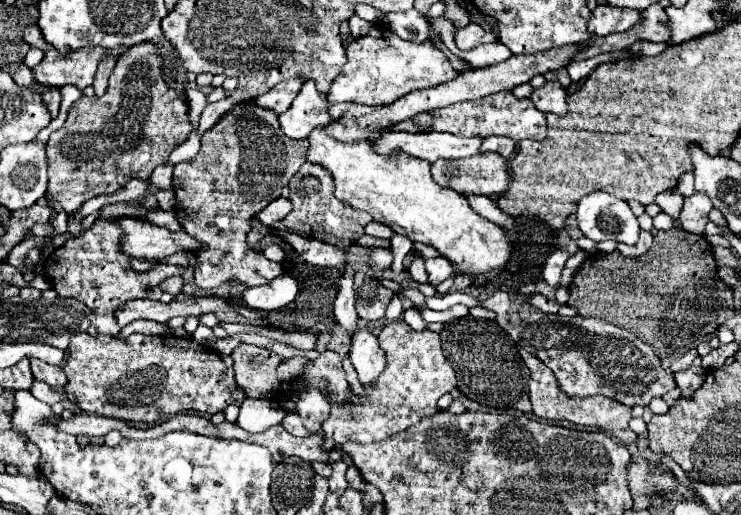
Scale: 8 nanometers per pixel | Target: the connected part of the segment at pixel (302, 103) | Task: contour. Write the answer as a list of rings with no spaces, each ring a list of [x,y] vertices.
[[[306,81],[302,85],[298,97],[290,109],[278,117],[278,121],[284,133],[292,139],[306,139],[314,127],[330,121],[324,97],[316,91],[314,81]]]

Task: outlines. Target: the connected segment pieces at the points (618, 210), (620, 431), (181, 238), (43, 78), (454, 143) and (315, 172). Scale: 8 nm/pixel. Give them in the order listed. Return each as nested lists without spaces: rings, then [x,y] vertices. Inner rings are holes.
[[[596,191],[588,193],[578,201],[576,211],[580,231],[592,241],[616,239],[628,245],[638,241],[638,221],[630,211],[628,203],[612,197],[610,193]]]
[[[520,347],[520,355],[522,355],[522,361],[526,363],[526,367],[532,373],[532,377],[530,377],[530,401],[532,401],[534,415],[538,415],[538,417],[542,417],[546,421],[560,421],[560,419],[564,419],[564,421],[570,421],[574,425],[600,429],[600,431],[612,435],[614,439],[618,439],[618,443],[622,443],[622,445],[630,445],[630,443],[638,441],[638,435],[628,427],[628,421],[632,417],[632,409],[630,407],[620,405],[618,401],[612,401],[610,397],[600,397],[600,395],[582,397],[582,399],[574,401],[574,399],[566,397],[564,393],[560,393],[554,373],[538,357],[528,353],[524,347]]]
[[[122,217],[116,223],[120,225],[120,229],[124,229],[124,241],[120,241],[124,255],[162,259],[178,251],[196,251],[200,247],[184,229],[172,233],[146,219],[132,217]]]
[[[88,47],[62,55],[58,49],[50,49],[44,53],[44,59],[32,69],[32,73],[40,85],[50,85],[50,87],[76,85],[78,89],[84,89],[92,85],[96,67],[104,59],[104,55],[118,57],[124,51],[126,47],[116,47],[116,49]]]
[[[384,131],[382,139],[376,143],[376,153],[392,155],[394,151],[404,151],[412,157],[426,159],[434,163],[436,159],[464,159],[480,151],[482,137],[458,137],[450,133],[394,133]]]
[[[304,163],[300,171],[290,181],[290,201],[294,205],[292,213],[282,219],[282,225],[288,231],[296,231],[304,237],[314,237],[324,243],[336,245],[340,249],[348,249],[354,241],[364,235],[366,223],[372,221],[370,213],[352,209],[352,205],[344,205],[334,197],[334,181],[332,175],[314,163]]]

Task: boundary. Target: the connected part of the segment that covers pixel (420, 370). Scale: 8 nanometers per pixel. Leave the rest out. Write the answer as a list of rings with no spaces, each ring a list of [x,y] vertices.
[[[392,321],[390,325],[382,327],[380,335],[378,335],[380,347],[386,353],[386,369],[384,373],[380,373],[380,377],[376,379],[376,385],[364,385],[364,395],[366,397],[358,397],[356,393],[352,393],[348,397],[348,401],[344,401],[344,405],[334,405],[332,407],[332,415],[328,421],[324,421],[322,431],[324,431],[324,449],[334,449],[334,445],[342,445],[346,441],[356,441],[356,443],[372,443],[372,441],[382,441],[388,439],[400,431],[404,431],[406,427],[418,423],[422,417],[434,415],[438,411],[438,399],[444,393],[450,393],[456,387],[456,373],[452,369],[452,365],[446,361],[442,347],[440,347],[440,335],[434,331],[414,331],[408,323],[404,321]]]

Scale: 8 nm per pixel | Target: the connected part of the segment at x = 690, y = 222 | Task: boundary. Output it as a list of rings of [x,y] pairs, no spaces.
[[[694,193],[690,197],[684,199],[684,209],[680,213],[680,223],[682,229],[694,235],[702,235],[708,219],[708,213],[714,209],[712,201],[708,201],[708,197],[704,197],[702,193]]]

